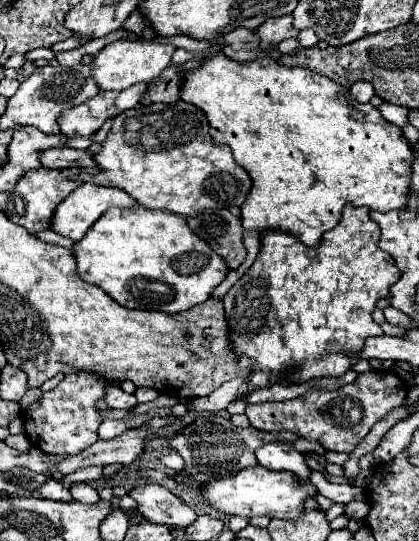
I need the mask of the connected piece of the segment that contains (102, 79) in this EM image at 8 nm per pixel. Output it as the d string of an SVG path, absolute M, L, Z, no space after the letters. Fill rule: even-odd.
M128 40L108 44L92 60L94 80L100 84L102 90L124 90L138 82L152 82L168 66L174 50L176 48L172 44L144 44L144 42L128 42Z

